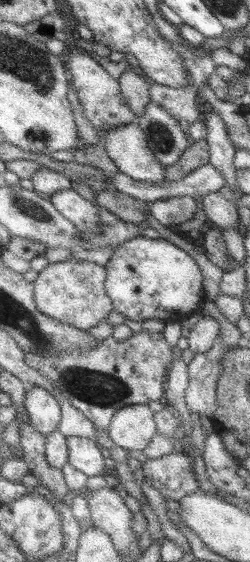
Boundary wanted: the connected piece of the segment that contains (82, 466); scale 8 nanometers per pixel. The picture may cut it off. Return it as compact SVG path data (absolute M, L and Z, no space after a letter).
M70 437L70 463L81 472L91 476L104 475L107 458L103 454L103 447L96 440L83 437Z

